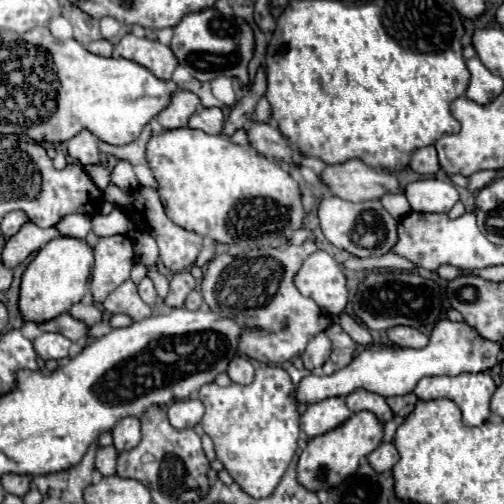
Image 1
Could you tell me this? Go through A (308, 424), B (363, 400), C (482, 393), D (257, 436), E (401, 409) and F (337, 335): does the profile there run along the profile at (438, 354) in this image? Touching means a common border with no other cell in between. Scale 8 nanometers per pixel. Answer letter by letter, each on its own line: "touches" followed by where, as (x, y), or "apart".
A: touches (326, 398)
B: touches (367, 390)
C: touches (448, 375)
D: touches (293, 396)
E: touches (400, 395)
F: touches (340, 368)

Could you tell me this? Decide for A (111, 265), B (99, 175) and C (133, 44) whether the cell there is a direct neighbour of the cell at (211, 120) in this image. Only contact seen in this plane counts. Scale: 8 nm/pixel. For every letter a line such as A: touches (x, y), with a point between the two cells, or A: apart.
A: apart
B: apart
C: apart

